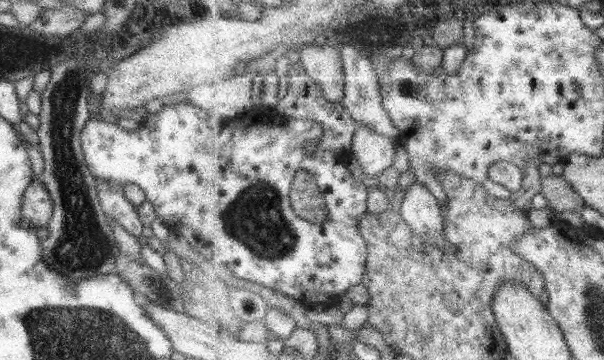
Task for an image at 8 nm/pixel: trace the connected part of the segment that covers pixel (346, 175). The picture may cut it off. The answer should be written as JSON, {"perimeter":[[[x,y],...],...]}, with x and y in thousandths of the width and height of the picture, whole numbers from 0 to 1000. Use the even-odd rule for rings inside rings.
{"perimeter":[[[325,267],[311,281],[298,275],[285,283],[278,294],[268,297],[260,314],[247,317],[240,336],[220,367],[204,364],[184,331],[159,331],[154,319],[144,333],[134,372],[131,372],[134,422],[144,456],[147,483],[161,503],[180,508],[180,514],[227,514],[243,556],[257,583],[257,597],[270,614],[276,633],[286,636],[298,664],[305,664],[315,689],[321,719],[338,728],[344,742],[369,742],[377,767],[391,783],[425,797],[442,797],[455,808],[464,808],[495,839],[505,836],[508,847],[515,842],[538,842],[548,825],[568,825],[571,808],[581,797],[598,789],[603,778],[604,756],[609,753],[609,672],[598,653],[594,622],[603,592],[609,586],[609,528],[599,503],[588,500],[576,458],[568,458],[565,442],[566,419],[531,419],[523,431],[512,425],[505,403],[512,392],[531,386],[538,375],[538,358],[528,342],[515,333],[498,333],[469,322],[455,303],[406,300],[384,289],[377,275],[354,275],[351,269]],[[497,472],[512,472],[512,481],[523,486],[525,511],[531,531],[536,531],[540,567],[543,569],[543,611],[536,617],[508,614],[483,572],[483,514],[490,500],[490,483]]]}

